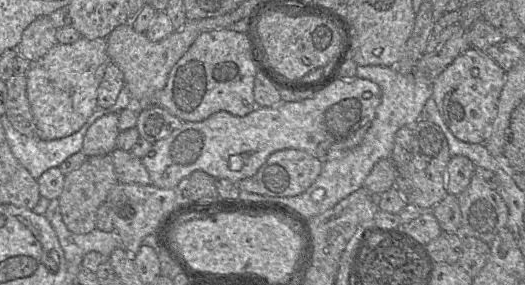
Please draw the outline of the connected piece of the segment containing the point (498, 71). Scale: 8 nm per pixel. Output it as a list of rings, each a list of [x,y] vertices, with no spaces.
[[[470,48],[458,56],[433,82],[433,99],[452,134],[460,141],[484,144],[497,114],[506,72],[485,51]]]

